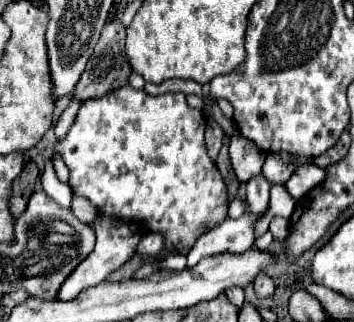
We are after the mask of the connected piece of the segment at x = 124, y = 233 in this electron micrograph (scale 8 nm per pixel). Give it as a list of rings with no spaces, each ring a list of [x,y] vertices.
[[[96,216],[94,220],[94,230],[96,230],[96,248],[88,254],[88,258],[84,258],[76,268],[74,272],[62,282],[58,294],[56,294],[56,300],[74,300],[80,292],[84,292],[86,288],[90,286],[96,286],[100,282],[106,280],[106,276],[114,270],[118,270],[126,260],[132,258],[134,250],[136,250],[136,244],[140,242],[140,236],[142,232],[138,228],[132,228],[132,224],[124,224],[122,220],[112,220],[108,216]]]

